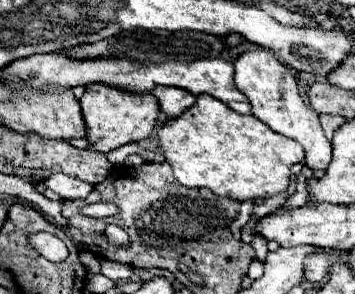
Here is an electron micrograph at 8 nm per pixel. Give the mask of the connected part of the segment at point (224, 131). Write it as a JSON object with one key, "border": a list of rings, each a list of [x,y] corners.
{"border":[[[201,94],[181,116],[165,120],[157,138],[179,184],[187,188],[205,186],[219,196],[241,202],[285,192],[291,176],[289,168],[305,158],[301,144],[273,132],[251,114],[237,114],[209,94]]]}

